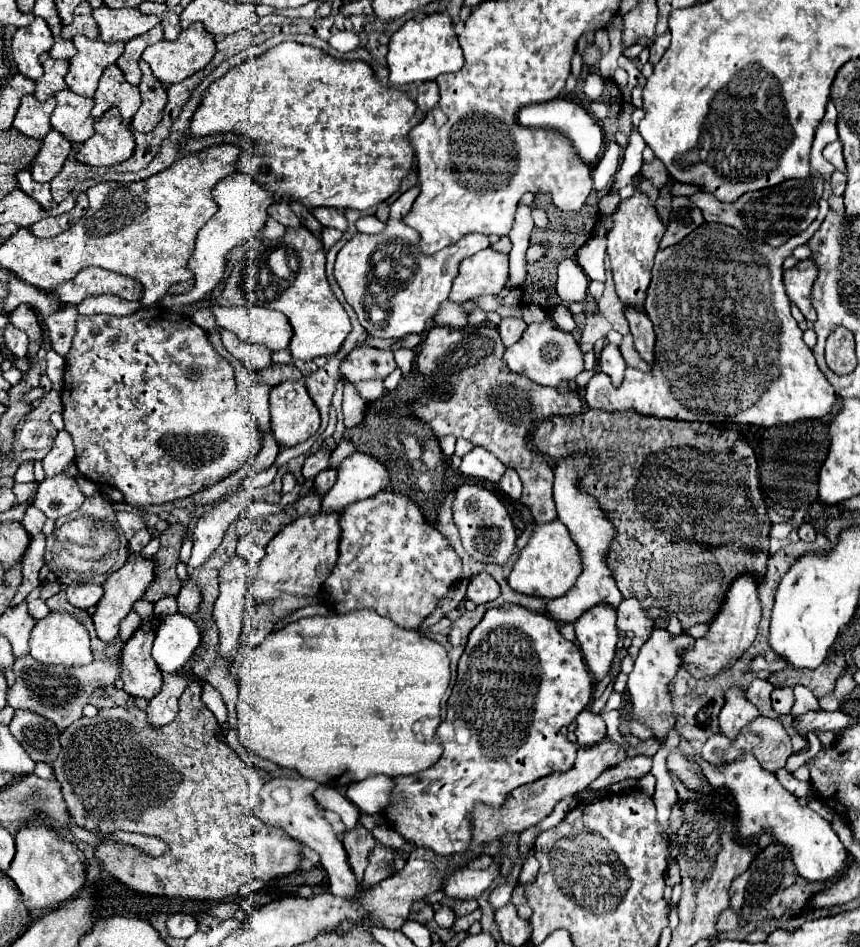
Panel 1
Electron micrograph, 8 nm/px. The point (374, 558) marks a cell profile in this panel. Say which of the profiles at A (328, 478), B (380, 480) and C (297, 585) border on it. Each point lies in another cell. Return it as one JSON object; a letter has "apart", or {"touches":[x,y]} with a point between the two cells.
{"A":"apart","B":{"touches":[363,499]},"C":{"touches":[338,549]}}

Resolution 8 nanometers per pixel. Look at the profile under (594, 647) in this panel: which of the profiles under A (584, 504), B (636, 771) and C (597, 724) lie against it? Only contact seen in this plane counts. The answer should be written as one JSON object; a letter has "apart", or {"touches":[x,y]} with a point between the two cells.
{"A":{"touches":[592,607]},"B":"apart","C":"apart"}

